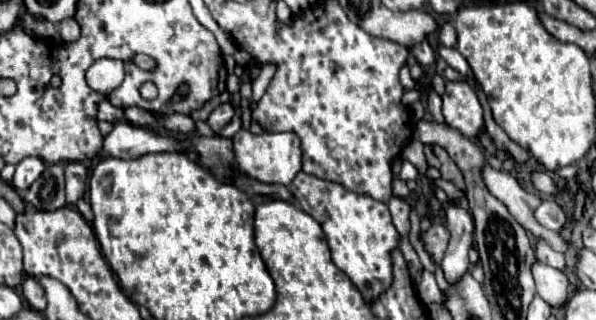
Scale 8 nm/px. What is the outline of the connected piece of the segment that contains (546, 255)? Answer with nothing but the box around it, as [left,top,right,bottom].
[535,239,565,269]

